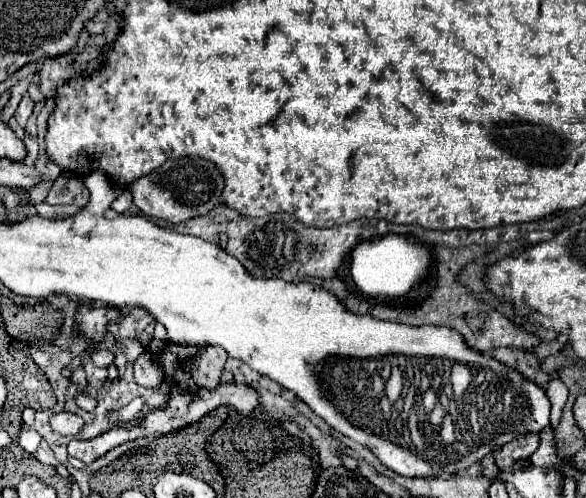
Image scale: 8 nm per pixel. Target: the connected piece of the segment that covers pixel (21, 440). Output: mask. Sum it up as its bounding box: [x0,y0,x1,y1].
[18,427,42,453]

